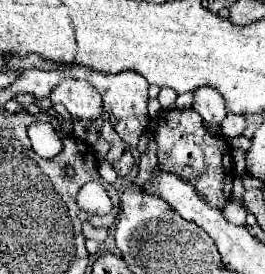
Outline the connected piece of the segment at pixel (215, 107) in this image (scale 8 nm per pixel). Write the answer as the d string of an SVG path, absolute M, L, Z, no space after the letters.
M200 87L194 91L192 109L200 113L204 123L222 123L222 119L226 117L224 97L212 87Z

